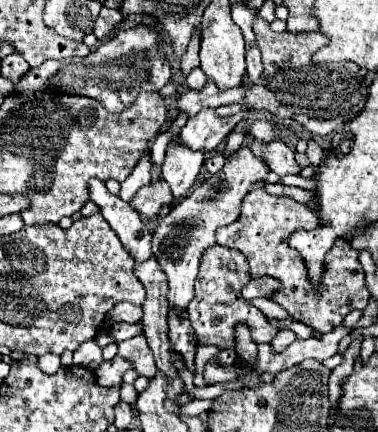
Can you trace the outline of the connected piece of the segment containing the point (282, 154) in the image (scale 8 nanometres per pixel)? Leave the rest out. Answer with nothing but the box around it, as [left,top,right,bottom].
[253,141,301,177]

